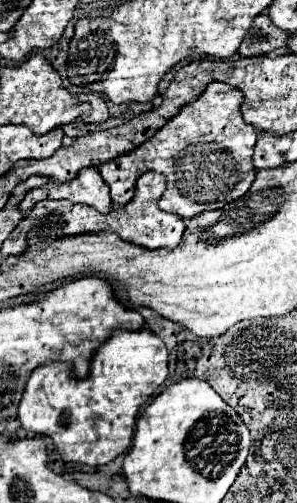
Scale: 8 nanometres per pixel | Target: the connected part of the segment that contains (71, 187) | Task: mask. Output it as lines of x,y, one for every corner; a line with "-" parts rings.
82,168
76,178
68,180
68,182
48,182
40,188
36,188
34,192
28,192
24,196
24,200
18,204
20,212
30,210
36,202
34,194
44,200
44,198
62,198
62,200
70,200
76,204
86,204
96,208
98,212
108,212
112,206
110,200
110,190
108,184
102,180
100,172
96,172
96,168

